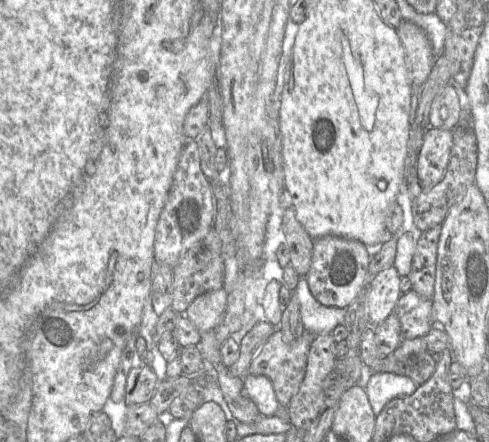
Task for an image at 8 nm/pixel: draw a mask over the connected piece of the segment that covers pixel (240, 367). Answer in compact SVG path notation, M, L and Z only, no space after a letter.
M267 321L257 323L242 339L238 360L229 367L229 371L236 377L244 377L248 373L250 363L262 345L274 333L274 327Z

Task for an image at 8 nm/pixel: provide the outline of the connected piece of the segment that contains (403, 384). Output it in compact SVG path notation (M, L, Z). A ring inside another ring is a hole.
M373 372L366 387L370 405L376 417L394 398L410 396L418 385L409 377L390 372Z

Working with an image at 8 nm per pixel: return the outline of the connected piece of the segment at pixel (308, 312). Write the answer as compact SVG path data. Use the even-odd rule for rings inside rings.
M300 277L295 292L299 301L300 315L306 332L315 336L319 334L329 334L336 325L343 324L346 308L327 307L317 302L309 290L305 277Z

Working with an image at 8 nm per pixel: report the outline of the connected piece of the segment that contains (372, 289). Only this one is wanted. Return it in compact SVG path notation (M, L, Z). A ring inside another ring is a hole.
M391 266L369 279L366 299L371 325L379 325L395 311L397 302L403 294L400 289L400 278L397 269Z

